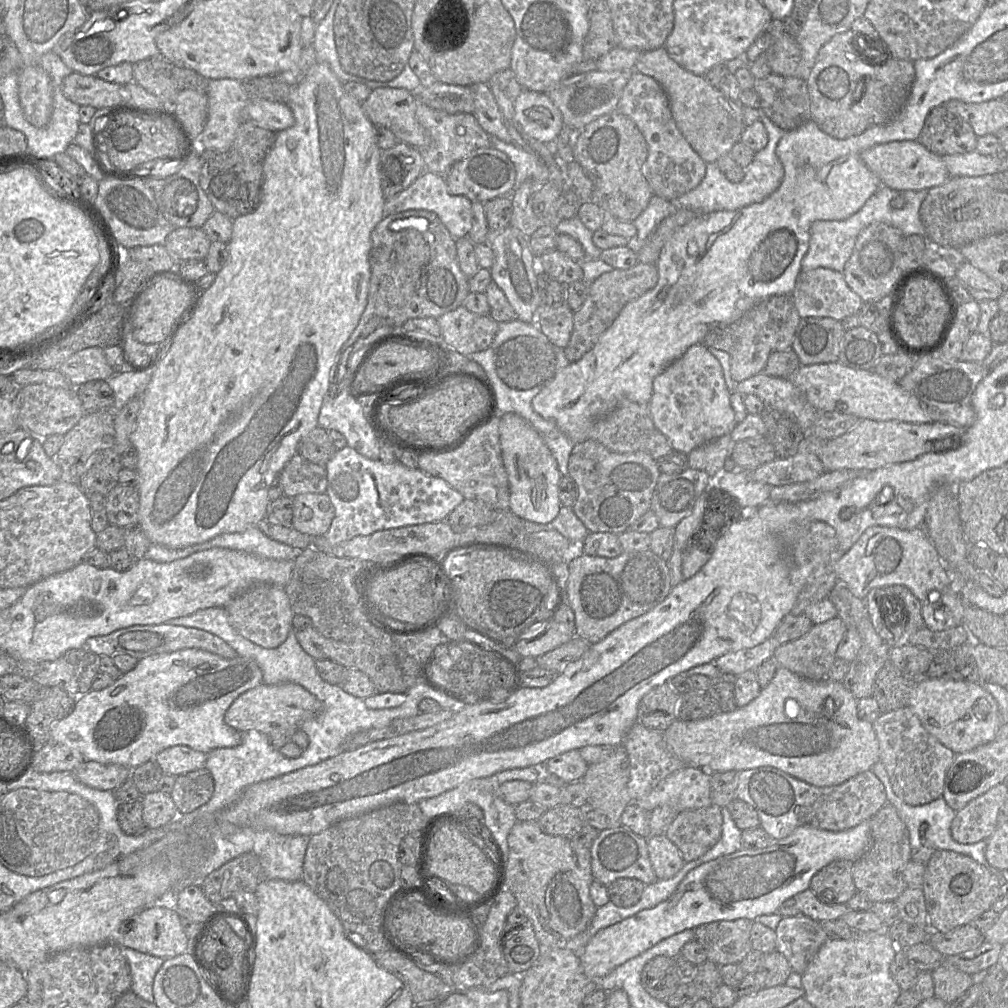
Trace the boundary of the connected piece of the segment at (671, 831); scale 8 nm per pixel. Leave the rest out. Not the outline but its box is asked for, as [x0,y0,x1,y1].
[665,806,722,863]

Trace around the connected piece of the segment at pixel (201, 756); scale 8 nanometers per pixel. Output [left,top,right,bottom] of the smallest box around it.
[154,745,207,776]

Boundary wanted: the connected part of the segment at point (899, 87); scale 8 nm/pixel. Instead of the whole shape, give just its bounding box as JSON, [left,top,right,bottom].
[806,29,915,139]

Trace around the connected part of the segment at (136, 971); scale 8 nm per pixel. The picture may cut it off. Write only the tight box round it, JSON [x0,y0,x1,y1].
[120,948,164,1002]

